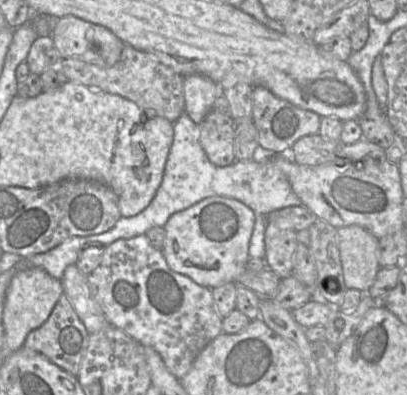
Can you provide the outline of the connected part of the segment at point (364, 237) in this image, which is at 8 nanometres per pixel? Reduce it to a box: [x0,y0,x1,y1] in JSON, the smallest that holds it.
[337,225,381,294]

